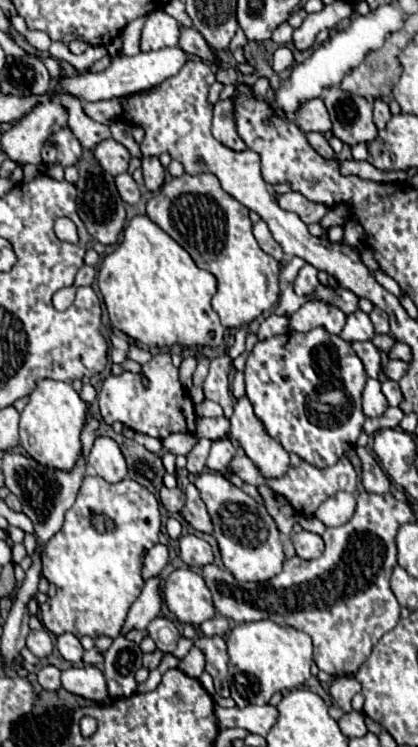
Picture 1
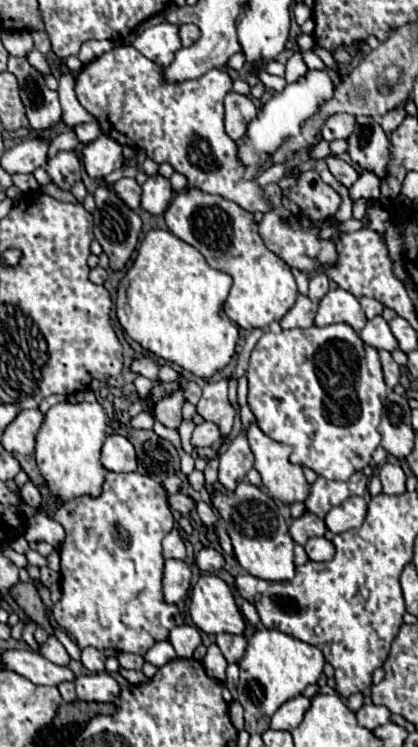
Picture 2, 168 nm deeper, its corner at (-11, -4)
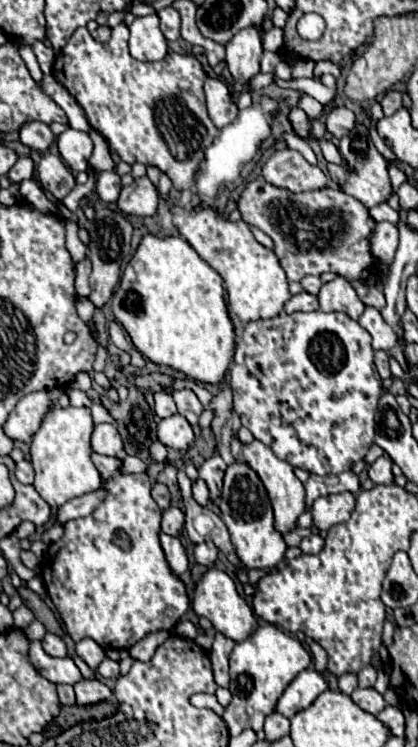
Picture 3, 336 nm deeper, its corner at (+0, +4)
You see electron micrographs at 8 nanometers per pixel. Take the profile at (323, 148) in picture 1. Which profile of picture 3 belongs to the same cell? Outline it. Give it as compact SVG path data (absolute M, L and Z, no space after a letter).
M328 163L328 173L330 173L330 179L332 179L334 183L338 183L338 185L344 185L344 183L346 183L348 173L346 173L344 167L334 165L334 163Z

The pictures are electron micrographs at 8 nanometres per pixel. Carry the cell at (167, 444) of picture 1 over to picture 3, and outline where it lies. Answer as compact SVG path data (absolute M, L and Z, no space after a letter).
M252 441L252 443L244 443L242 445L242 459L244 463L254 469L258 473L258 477L262 479L266 491L268 491L268 497L270 497L270 503L274 507L274 519L276 519L276 529L280 533L286 533L290 529L296 527L296 519L298 515L304 511L304 485L302 481L294 475L294 467L282 459L278 459L272 449L268 449L262 441Z

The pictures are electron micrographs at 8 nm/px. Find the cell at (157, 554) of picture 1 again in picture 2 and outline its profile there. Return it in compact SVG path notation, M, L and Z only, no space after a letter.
M173 529L165 539L163 539L163 557L165 559L185 559L185 543L179 533L179 529Z

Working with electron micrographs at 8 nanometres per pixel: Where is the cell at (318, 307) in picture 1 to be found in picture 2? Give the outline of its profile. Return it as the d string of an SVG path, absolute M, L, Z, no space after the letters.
M335 289L321 299L315 323L319 327L331 325L331 323L347 323L359 333L365 327L367 317L359 301L351 293L347 293L345 289Z

